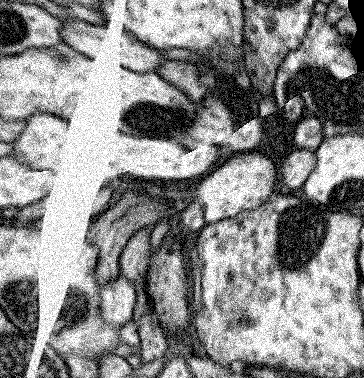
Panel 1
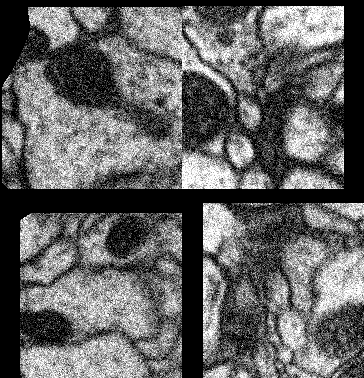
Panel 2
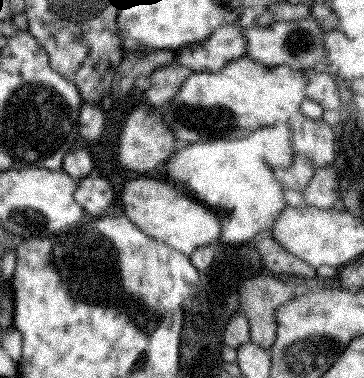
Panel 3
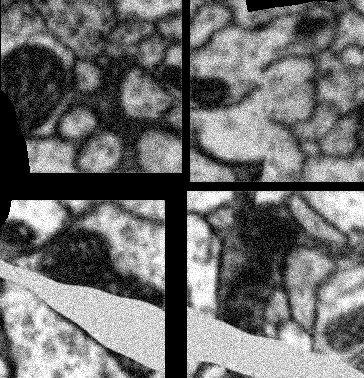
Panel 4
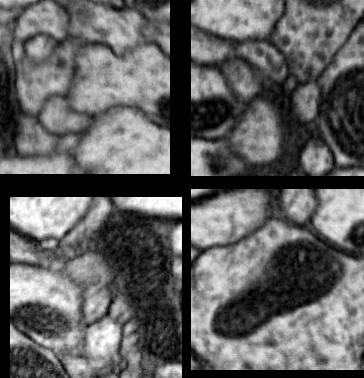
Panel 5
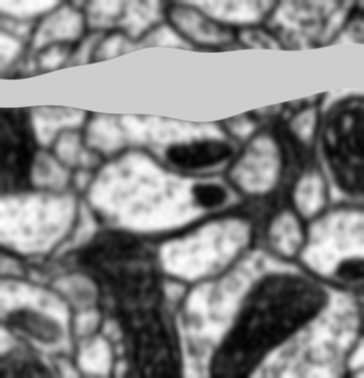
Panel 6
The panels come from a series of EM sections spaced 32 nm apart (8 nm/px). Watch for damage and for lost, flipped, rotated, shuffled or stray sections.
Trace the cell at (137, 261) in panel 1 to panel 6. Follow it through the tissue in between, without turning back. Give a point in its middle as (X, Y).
(111, 329)

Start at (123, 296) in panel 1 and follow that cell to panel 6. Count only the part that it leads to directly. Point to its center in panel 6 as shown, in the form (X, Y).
(95, 356)

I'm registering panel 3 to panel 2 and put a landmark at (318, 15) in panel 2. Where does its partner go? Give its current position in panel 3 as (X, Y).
(166, 15)

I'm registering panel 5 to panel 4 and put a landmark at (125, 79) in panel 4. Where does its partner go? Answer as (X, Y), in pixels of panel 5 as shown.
(268, 113)

